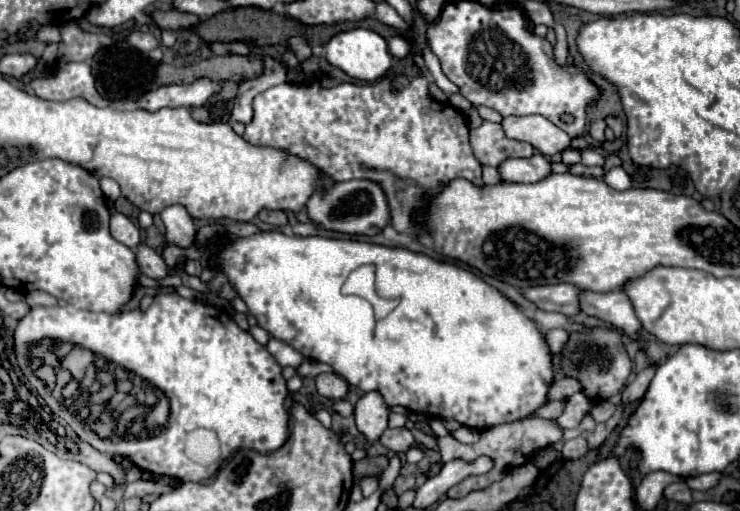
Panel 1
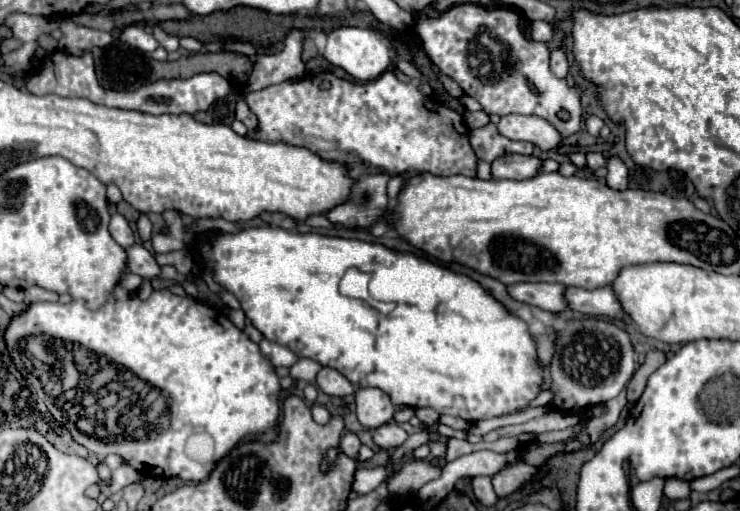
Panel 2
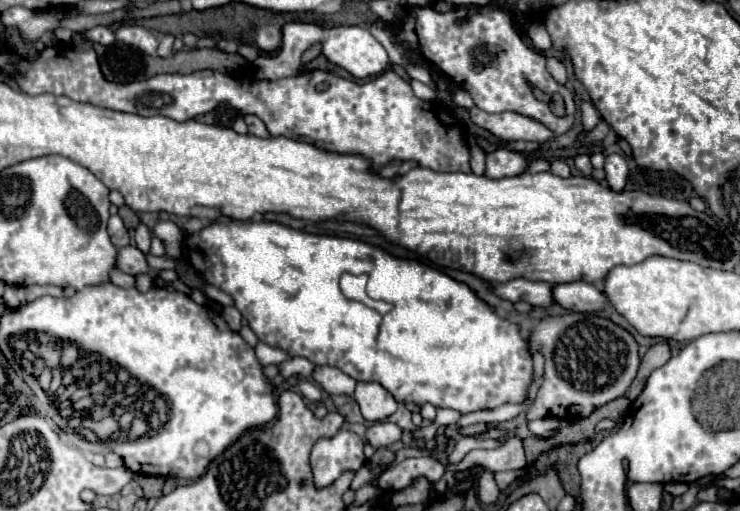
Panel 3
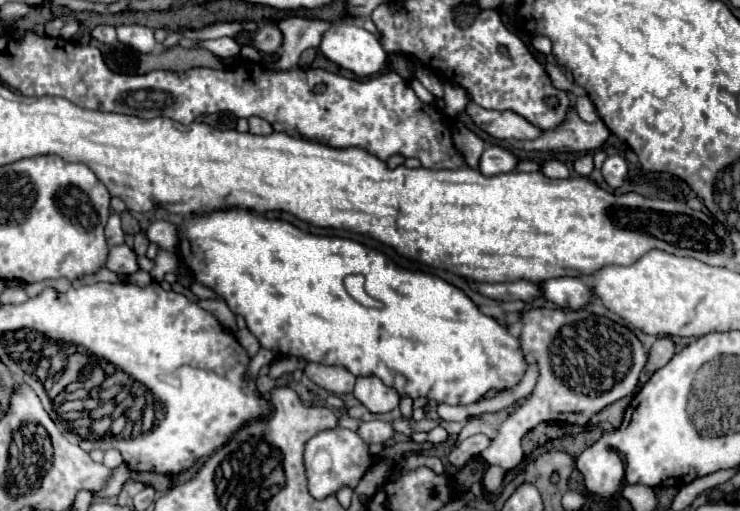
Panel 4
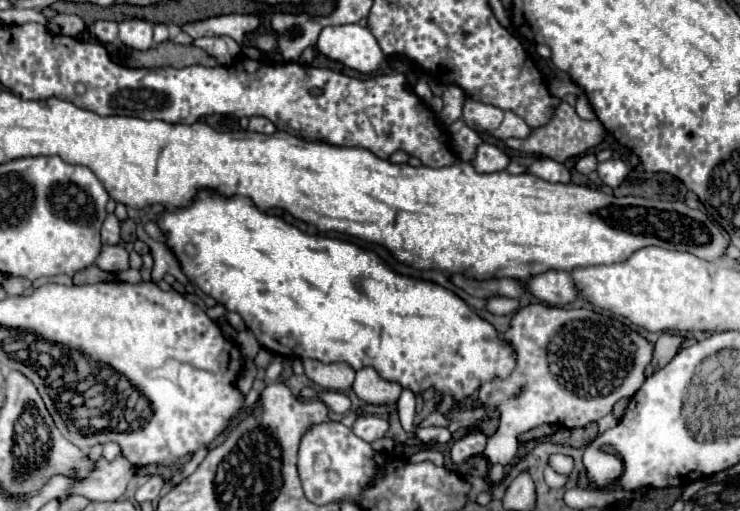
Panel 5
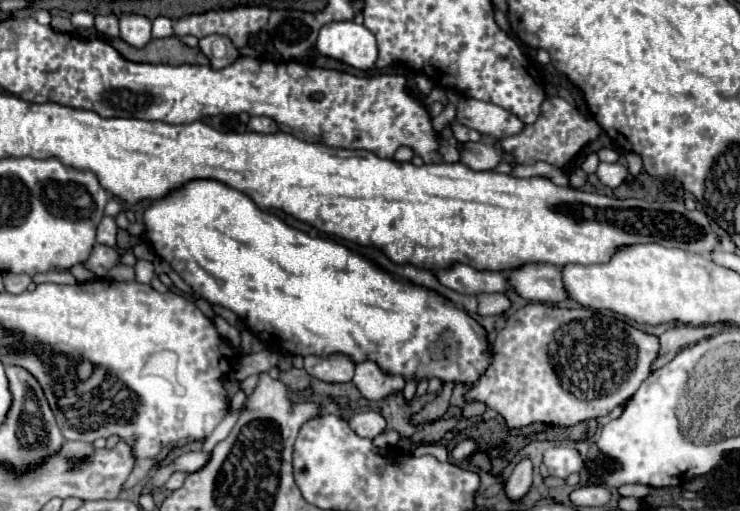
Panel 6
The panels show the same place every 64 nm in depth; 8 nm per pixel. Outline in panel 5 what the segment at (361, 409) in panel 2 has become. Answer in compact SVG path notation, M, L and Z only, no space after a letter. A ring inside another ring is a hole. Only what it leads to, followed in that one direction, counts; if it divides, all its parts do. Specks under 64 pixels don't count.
M374 368L358 370L352 388L360 400L372 406L392 406L398 402L400 392L402 392L400 384L382 380Z

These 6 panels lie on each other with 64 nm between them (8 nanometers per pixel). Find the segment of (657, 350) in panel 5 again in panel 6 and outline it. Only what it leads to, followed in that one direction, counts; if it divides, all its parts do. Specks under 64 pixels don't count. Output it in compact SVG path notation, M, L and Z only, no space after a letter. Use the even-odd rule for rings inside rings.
M716 324L716 326L700 326L700 328L690 328L690 326L676 326L676 328L670 328L666 330L658 340L660 340L660 352L658 352L658 358L654 360L652 364L652 370L658 370L662 368L664 364L668 364L676 352L684 346L690 346L690 344L696 344L698 340L702 338L708 338L712 334L716 334L722 326Z

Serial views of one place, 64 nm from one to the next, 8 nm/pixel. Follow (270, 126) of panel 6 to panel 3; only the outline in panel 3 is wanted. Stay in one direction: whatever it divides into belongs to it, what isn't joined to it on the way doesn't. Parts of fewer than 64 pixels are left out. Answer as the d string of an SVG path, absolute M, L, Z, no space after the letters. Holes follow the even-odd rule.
M242 114L242 120L244 120L246 126L248 126L248 134L252 134L252 136L260 136L260 138L266 138L266 136L268 136L268 130L266 130L264 122L262 122L258 116Z

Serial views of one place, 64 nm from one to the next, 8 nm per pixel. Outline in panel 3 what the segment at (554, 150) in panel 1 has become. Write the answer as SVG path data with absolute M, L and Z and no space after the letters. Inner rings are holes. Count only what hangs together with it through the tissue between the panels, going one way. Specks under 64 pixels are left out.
M472 108L470 110L470 120L492 132L496 138L500 140L530 140L530 142L550 142L554 138L554 132L550 128L544 128L544 124L540 124L538 120L532 120L528 116L516 114L516 112L502 112L502 114L488 114L480 108Z

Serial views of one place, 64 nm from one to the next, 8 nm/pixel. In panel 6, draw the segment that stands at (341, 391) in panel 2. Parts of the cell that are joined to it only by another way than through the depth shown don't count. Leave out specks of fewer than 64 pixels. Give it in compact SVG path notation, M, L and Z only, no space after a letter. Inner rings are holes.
M334 354L328 358L306 356L304 370L322 382L350 382L354 376L354 364L342 354Z

